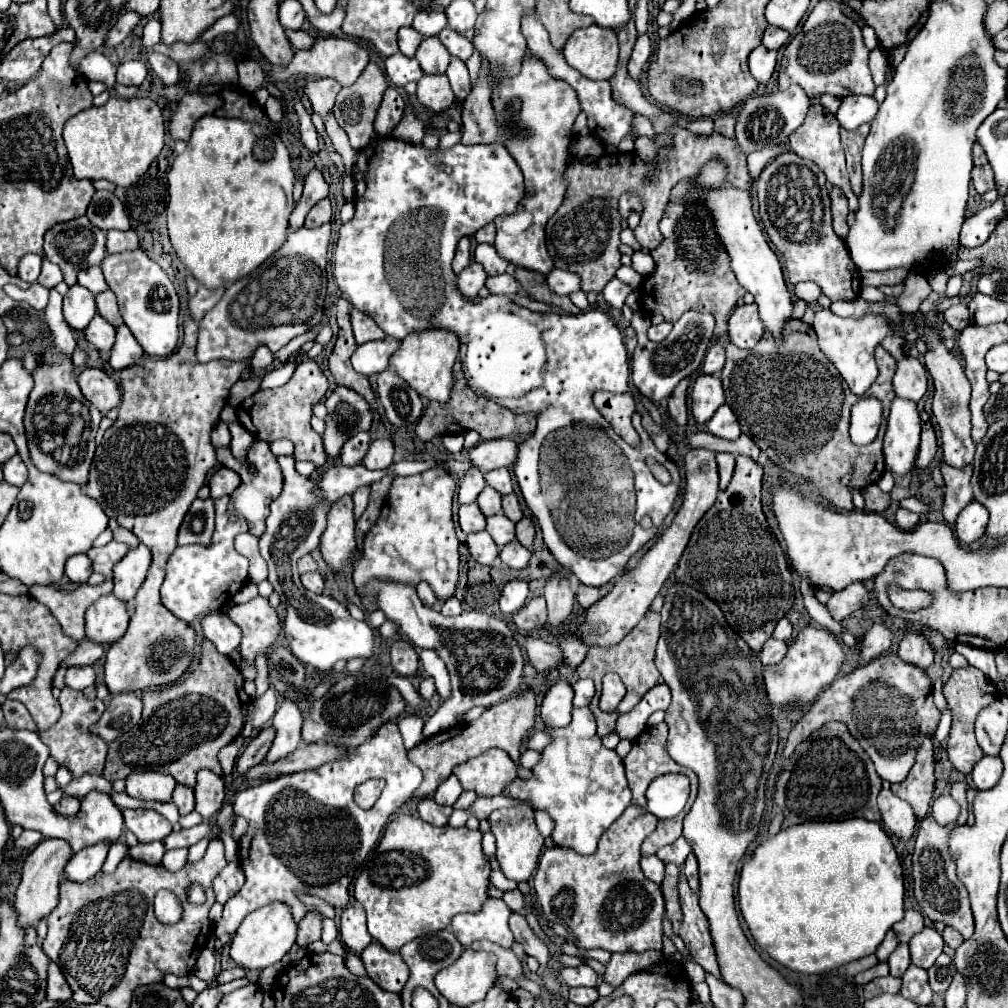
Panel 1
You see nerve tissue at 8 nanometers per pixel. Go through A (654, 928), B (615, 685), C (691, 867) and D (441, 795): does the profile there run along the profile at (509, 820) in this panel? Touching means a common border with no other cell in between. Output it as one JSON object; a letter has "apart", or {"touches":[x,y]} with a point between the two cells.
{"A":{"touches":[537,864]},"B":"apart","C":"apart","D":"apart"}

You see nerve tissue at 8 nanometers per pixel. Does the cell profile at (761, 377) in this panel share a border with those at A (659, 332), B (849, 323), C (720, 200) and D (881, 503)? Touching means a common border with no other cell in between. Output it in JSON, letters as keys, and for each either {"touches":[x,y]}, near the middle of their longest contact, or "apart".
{"A":"apart","B":{"touches":[833,363]},"C":{"touches":[782,334]},"D":{"touches":[868,484]}}

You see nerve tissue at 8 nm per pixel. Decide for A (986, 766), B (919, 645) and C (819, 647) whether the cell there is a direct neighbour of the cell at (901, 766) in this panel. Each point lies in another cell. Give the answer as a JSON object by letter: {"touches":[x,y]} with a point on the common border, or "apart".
{"A":"apart","B":{"touches":[910,662]},"C":{"touches":[822,690]}}

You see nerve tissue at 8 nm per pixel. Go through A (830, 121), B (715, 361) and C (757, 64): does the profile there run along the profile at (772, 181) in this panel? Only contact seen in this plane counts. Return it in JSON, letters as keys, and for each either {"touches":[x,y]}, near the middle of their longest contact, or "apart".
{"A":{"touches":[809,160]},"B":"apart","C":"apart"}

